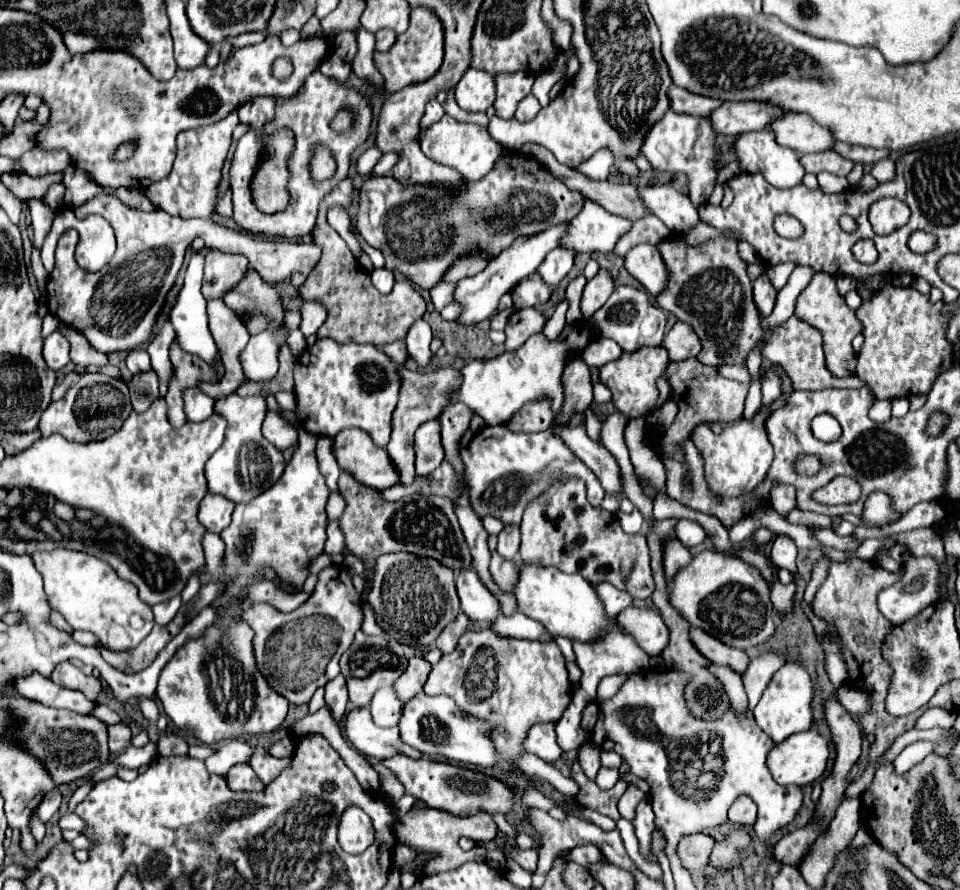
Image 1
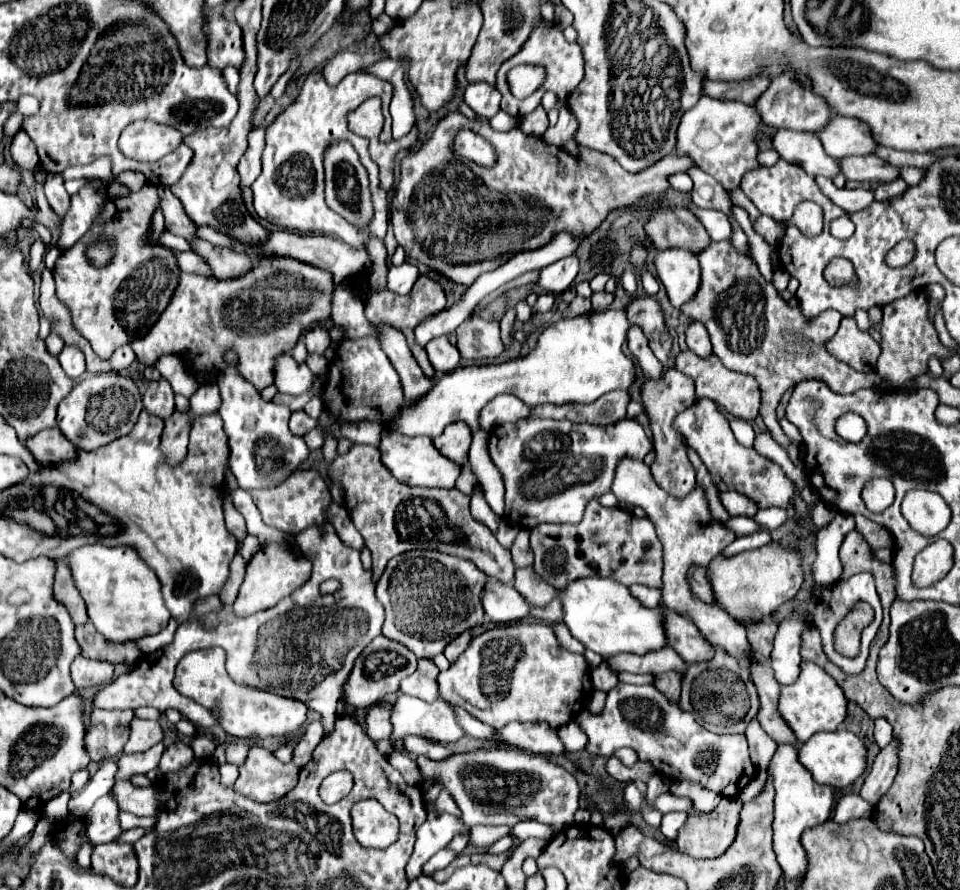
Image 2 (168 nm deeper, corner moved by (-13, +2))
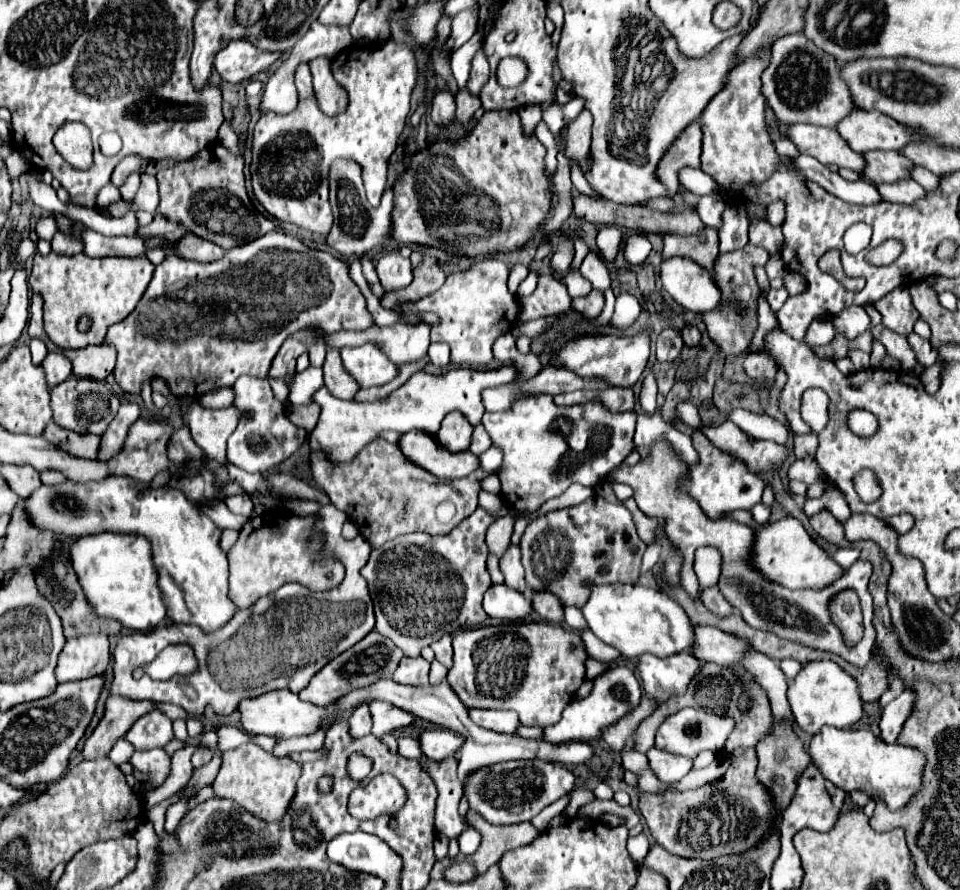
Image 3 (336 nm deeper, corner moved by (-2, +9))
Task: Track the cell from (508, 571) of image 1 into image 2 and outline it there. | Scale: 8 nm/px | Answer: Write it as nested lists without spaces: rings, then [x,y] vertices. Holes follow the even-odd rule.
[[[533,567],[517,569],[513,585],[533,607],[545,607],[557,595],[557,591],[551,585],[547,591],[547,583],[541,581],[541,577],[533,571]]]

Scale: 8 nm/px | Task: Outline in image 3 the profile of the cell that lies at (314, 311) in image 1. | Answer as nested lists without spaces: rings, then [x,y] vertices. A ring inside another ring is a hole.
[[[312,344],[308,348],[310,354],[310,364],[312,366],[322,366],[324,364],[324,356],[326,356],[326,346],[324,344]]]

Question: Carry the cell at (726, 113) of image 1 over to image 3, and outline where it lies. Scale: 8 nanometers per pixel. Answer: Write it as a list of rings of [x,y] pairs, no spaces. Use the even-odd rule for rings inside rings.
[[[802,32],[784,36],[772,46],[772,60],[762,72],[762,96],[782,124],[804,122],[834,128],[854,110],[848,88],[838,76],[836,60],[812,46]]]

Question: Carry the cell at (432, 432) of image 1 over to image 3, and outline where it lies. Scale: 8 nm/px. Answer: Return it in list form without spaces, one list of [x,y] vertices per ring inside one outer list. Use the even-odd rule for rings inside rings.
[[[450,412],[442,420],[440,430],[436,432],[436,440],[440,445],[452,452],[469,448],[472,437],[472,426],[460,412]]]

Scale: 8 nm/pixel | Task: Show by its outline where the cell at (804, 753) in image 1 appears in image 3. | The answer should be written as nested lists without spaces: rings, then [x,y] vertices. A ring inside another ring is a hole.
[[[824,726],[816,736],[812,736],[808,754],[812,764],[830,780],[834,786],[852,792],[868,790],[872,798],[886,802],[888,810],[900,810],[908,800],[920,790],[920,774],[926,758],[922,752],[908,746],[886,744],[870,730],[850,730],[850,728],[832,728]]]

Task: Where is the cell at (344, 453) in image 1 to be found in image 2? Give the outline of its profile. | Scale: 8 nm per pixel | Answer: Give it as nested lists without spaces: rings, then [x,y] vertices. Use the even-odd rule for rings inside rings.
[[[383,431],[381,435],[381,455],[383,463],[389,467],[395,477],[399,477],[401,483],[413,485],[413,487],[443,487],[443,489],[453,489],[457,477],[461,475],[461,465],[455,465],[455,461],[443,457],[433,441],[429,437],[403,437],[393,431]]]

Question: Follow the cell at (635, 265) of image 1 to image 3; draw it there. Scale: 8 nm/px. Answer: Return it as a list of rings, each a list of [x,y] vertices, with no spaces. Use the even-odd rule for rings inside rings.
[[[666,258],[660,264],[662,288],[672,300],[692,312],[714,310],[720,304],[720,294],[706,268],[690,258]]]

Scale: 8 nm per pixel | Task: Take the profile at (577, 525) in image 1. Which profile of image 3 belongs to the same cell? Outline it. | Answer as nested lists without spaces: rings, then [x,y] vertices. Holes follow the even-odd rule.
[[[592,496],[582,504],[552,510],[534,518],[522,540],[522,564],[526,568],[526,586],[532,590],[550,590],[562,604],[580,606],[588,600],[582,582],[638,582],[638,570],[646,544],[640,540],[632,514],[622,504],[608,504],[600,496]]]

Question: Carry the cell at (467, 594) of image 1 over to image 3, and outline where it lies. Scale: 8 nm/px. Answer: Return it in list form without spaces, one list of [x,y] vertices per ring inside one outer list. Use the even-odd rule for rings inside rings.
[[[492,584],[484,594],[484,612],[490,618],[518,620],[524,618],[530,610],[530,600],[522,592],[512,590],[506,584]]]

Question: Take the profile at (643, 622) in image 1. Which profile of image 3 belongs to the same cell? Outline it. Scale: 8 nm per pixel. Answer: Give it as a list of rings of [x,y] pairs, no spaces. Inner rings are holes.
[[[694,624],[692,630],[694,630],[692,656],[698,660],[716,664],[736,664],[748,650],[748,644],[714,626]]]

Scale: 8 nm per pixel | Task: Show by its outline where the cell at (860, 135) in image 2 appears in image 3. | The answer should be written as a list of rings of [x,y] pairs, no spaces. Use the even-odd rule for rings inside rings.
[[[852,110],[836,128],[854,152],[900,150],[918,140],[906,126],[900,126],[896,120],[878,112]]]

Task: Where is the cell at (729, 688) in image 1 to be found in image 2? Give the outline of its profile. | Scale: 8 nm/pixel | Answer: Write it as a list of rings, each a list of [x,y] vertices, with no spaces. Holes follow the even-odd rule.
[[[751,721],[747,731],[747,741],[749,741],[749,753],[751,753],[751,761],[759,771],[767,771],[771,757],[777,749],[777,743],[771,741],[771,737],[767,737],[767,733],[761,729],[761,725],[757,721]]]

